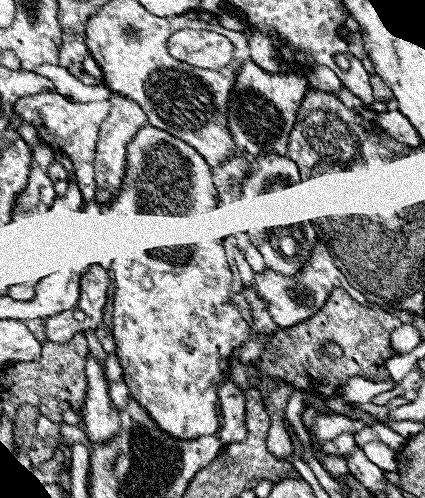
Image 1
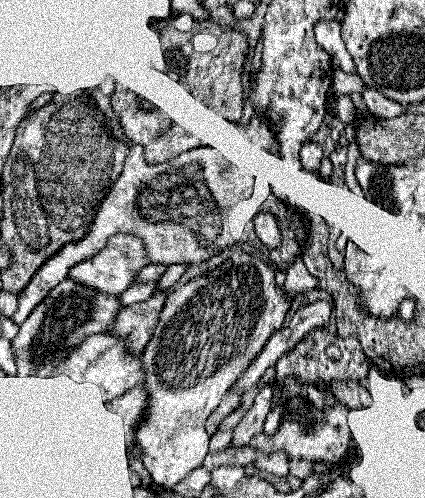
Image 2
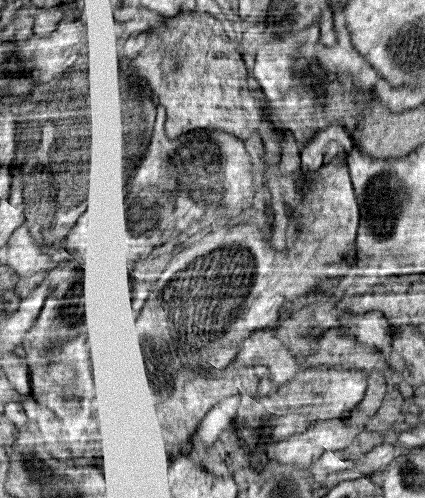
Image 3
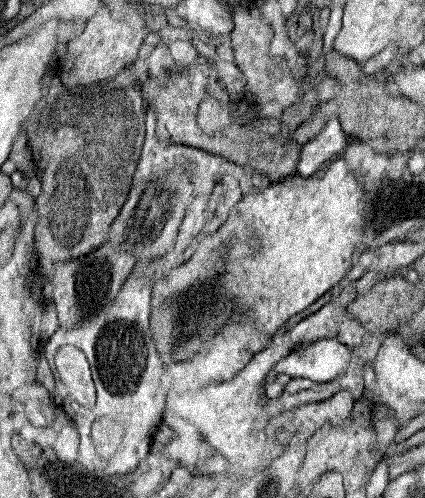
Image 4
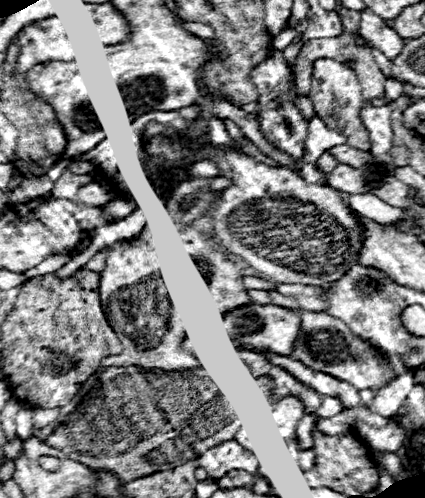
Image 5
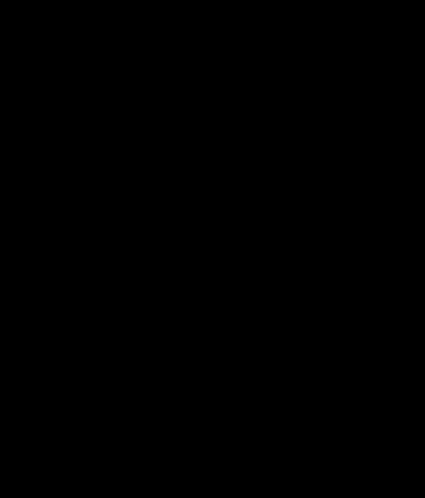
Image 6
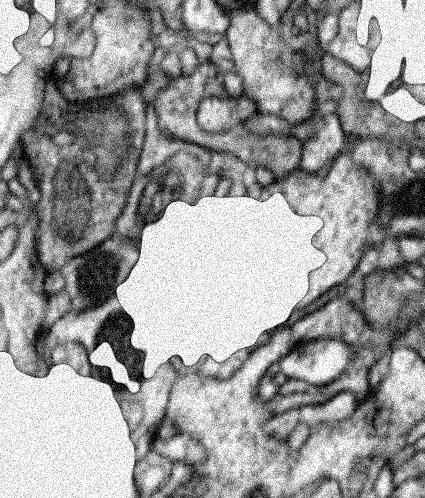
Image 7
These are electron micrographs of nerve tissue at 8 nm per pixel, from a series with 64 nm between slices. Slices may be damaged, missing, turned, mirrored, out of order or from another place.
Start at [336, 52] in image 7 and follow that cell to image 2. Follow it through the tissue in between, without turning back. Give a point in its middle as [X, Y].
[402, 38]

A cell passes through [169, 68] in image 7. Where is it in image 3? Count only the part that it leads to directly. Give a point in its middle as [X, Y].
[136, 43]

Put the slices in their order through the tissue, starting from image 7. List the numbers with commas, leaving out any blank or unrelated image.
7, 4, 1, 3, 5, 2

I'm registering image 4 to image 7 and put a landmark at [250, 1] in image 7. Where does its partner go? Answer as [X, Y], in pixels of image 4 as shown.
[255, 6]

